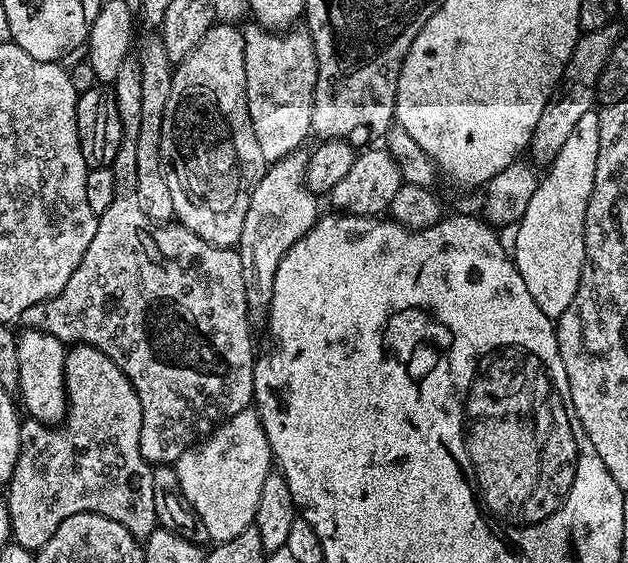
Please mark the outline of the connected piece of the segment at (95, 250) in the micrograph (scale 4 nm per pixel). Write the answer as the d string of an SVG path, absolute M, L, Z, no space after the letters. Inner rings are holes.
M131 58L120 66L120 74L116 74L112 85L112 91L116 98L116 106L120 110L120 122L122 123L122 141L120 150L116 150L112 169L115 176L115 196L108 208L98 217L96 234L92 234L92 242L88 242L88 250L84 250L84 258L80 258L80 266L72 270L72 278L68 278L64 290L36 306L28 306L20 317L21 323L27 329L34 329L44 334L52 334L52 338L60 338L67 346L87 344L96 350L100 350L127 376L140 398L140 410L142 411L142 425L140 426L140 454L152 466L173 465L174 461L184 454L194 443L207 437L219 424L223 424L228 418L240 414L240 410L251 407L254 399L254 340L250 337L252 321L248 315L246 306L246 283L244 282L244 266L240 254L234 248L221 248L215 244L204 242L192 230L177 222L158 223L150 219L143 210L142 203L136 190L136 138L140 134L140 66L137 59Z

